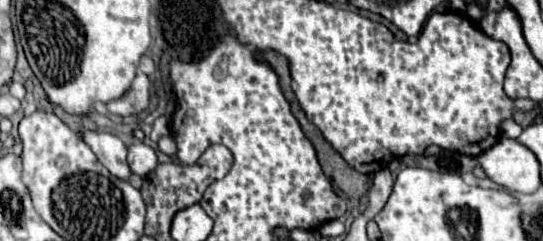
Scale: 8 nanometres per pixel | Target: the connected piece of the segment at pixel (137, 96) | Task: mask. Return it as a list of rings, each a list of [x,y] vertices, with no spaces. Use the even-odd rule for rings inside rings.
[[[137,72],[135,80],[131,82],[131,88],[117,100],[107,102],[107,110],[119,116],[127,114],[139,114],[149,104],[149,78],[143,72]]]

